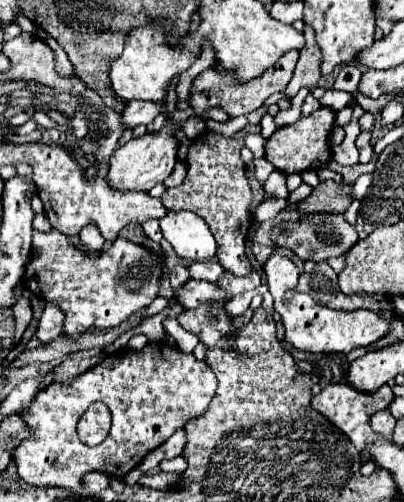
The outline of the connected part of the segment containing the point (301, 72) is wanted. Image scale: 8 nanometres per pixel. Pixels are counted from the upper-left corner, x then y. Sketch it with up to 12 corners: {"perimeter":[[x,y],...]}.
{"perimeter":[[306,27],[294,77],[284,91],[294,97],[300,87],[320,79],[320,49]]}

